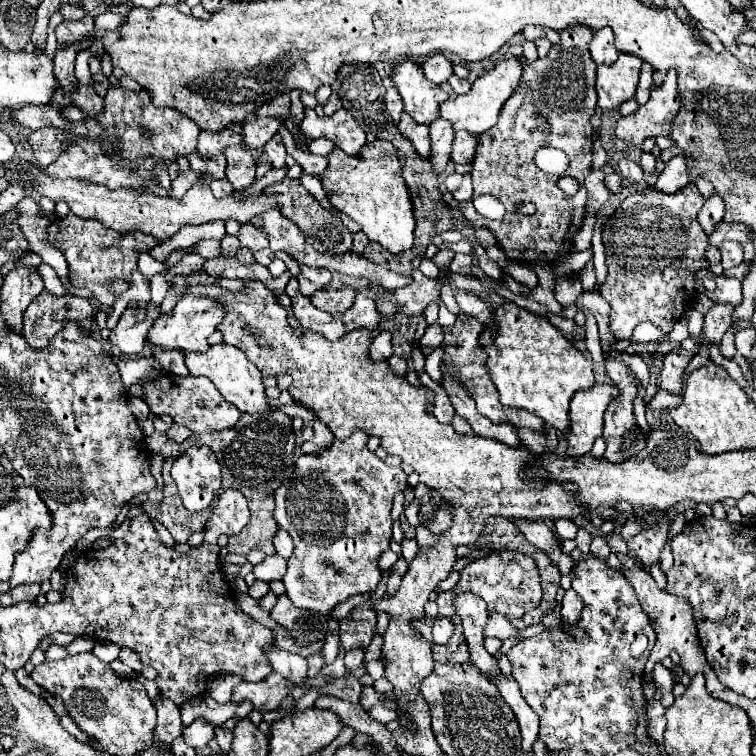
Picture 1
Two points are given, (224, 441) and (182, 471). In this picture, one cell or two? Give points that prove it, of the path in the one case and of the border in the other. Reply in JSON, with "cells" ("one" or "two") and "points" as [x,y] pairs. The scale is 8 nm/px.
{"cells":"two","points":[[184,449],[190,448],[191,446],[208,446],[210,449],[212,449],[212,451],[216,454],[218,461],[221,463],[222,481],[224,489]]}

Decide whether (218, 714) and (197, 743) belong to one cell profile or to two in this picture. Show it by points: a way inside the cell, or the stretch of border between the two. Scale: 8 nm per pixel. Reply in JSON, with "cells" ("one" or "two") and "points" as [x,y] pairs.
{"cells":"two","points":[[183,726],[191,725],[196,719],[204,718],[206,721],[208,721],[208,723],[211,723],[215,728]]}

